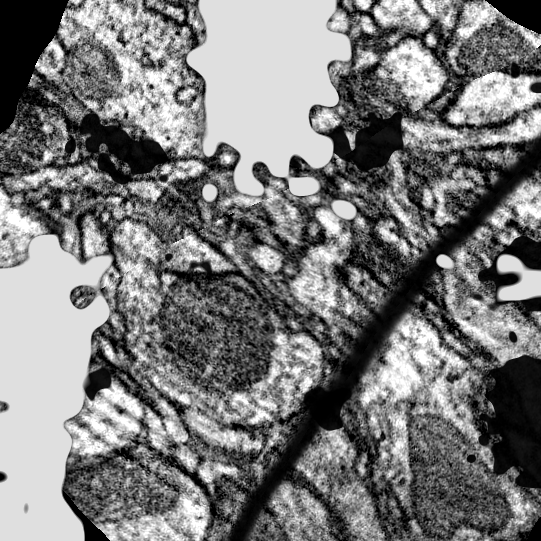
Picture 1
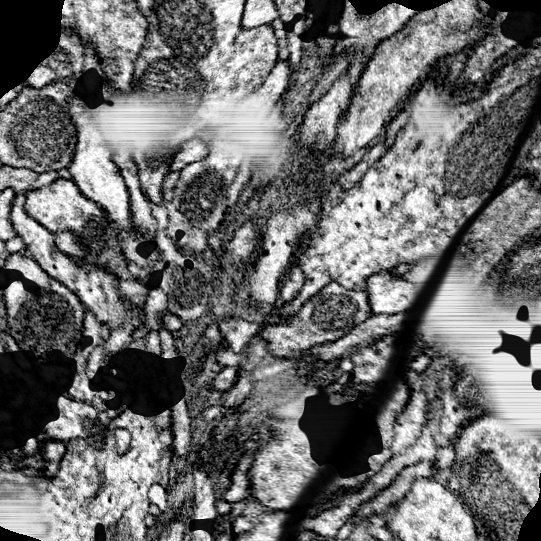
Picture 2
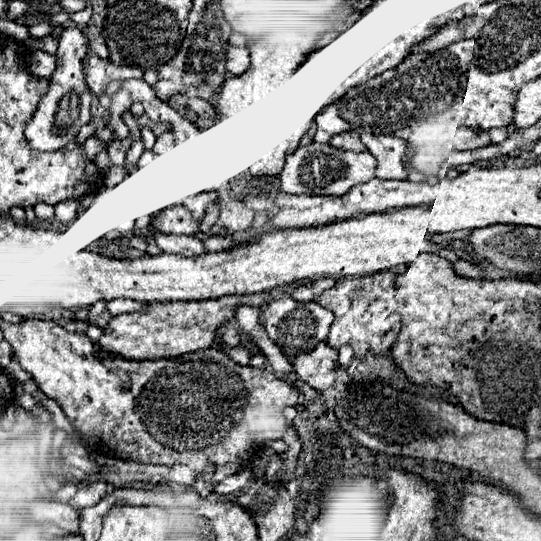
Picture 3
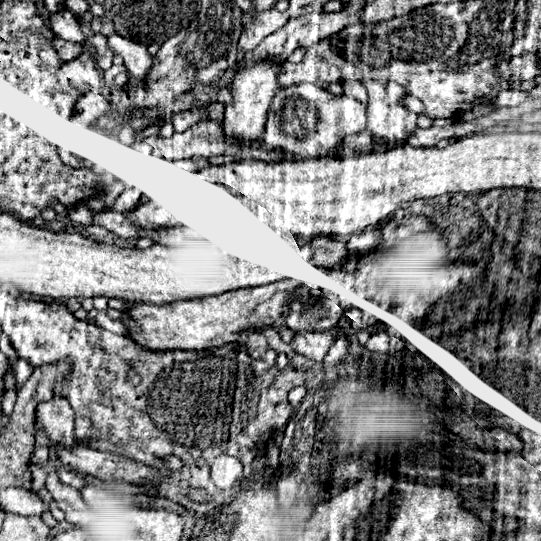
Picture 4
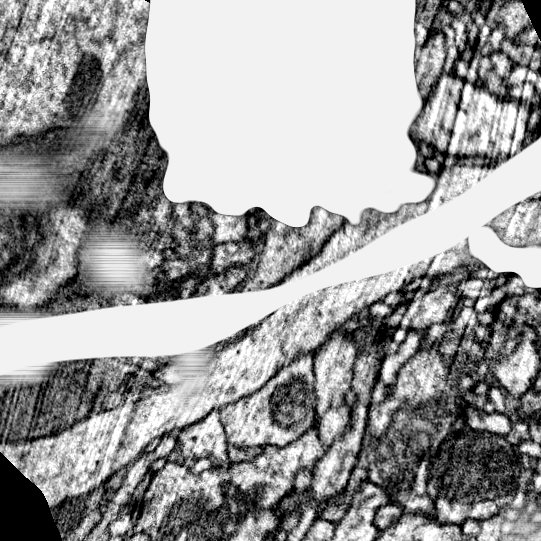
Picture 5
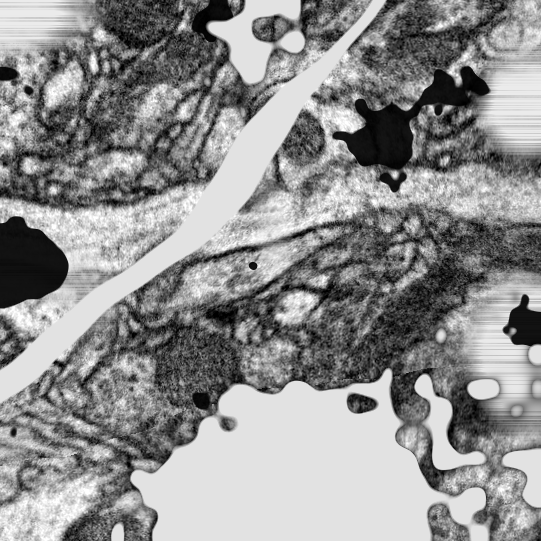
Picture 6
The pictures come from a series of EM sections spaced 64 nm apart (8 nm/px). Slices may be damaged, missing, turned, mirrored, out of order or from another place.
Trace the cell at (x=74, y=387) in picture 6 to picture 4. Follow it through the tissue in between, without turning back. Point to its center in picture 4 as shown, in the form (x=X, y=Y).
(x=55, y=416)

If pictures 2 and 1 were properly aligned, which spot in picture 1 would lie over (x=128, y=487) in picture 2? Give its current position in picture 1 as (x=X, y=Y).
(x=147, y=98)

